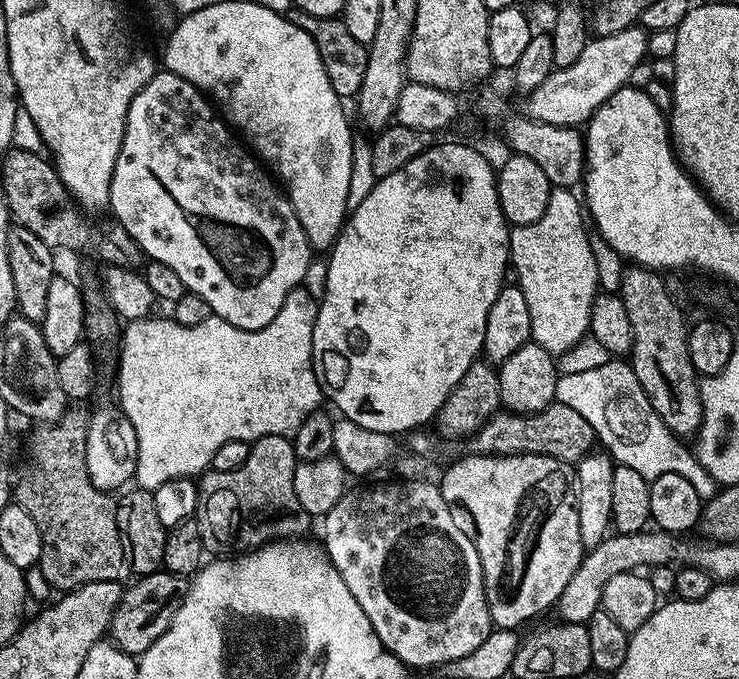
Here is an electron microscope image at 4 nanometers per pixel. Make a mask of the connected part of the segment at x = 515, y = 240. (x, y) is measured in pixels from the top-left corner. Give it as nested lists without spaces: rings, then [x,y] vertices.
[[[556,188],[551,191],[549,196],[548,204],[544,214],[536,220],[536,222],[528,225],[522,225],[513,227],[509,231],[509,257],[510,264],[513,270],[513,273],[516,272],[518,280],[516,280],[517,287],[520,287],[522,292],[526,297],[526,304],[529,307],[530,311],[530,324],[532,332],[533,343],[536,343],[542,346],[548,353],[553,356],[561,356],[571,350],[575,345],[580,343],[585,339],[585,336],[589,333],[589,318],[590,310],[592,309],[593,302],[598,295],[598,266],[592,252],[592,248],[588,242],[588,238],[582,228],[582,218],[584,219],[584,214],[582,211],[582,204],[579,200],[579,197],[573,195],[574,192],[571,189]]]

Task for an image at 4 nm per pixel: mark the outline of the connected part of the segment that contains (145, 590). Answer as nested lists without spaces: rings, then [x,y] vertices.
[[[167,570],[152,572],[148,576],[141,576],[132,584],[123,589],[120,605],[116,608],[112,616],[112,627],[110,629],[111,639],[116,647],[129,656],[139,657],[141,652],[145,652],[170,626],[178,606],[184,603],[186,591],[185,577],[175,576]]]

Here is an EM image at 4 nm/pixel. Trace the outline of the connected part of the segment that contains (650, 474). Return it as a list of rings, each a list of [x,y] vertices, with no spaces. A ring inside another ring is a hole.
[[[612,358],[606,364],[585,372],[560,374],[556,379],[555,396],[557,403],[577,411],[590,423],[593,435],[599,443],[602,442],[601,447],[616,464],[630,466],[630,470],[636,471],[649,482],[662,474],[680,474],[694,486],[694,490],[698,490],[704,502],[717,493],[716,481],[710,478],[710,474],[706,474],[706,470],[694,458],[689,459],[685,465],[668,464],[676,456],[679,437],[673,435],[658,418],[642,390],[641,382],[627,361]]]

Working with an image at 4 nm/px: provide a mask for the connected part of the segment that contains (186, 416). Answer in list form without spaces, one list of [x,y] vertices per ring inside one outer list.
[[[301,286],[290,290],[290,294],[286,294],[286,302],[282,302],[282,310],[278,310],[278,314],[274,314],[274,318],[265,328],[258,330],[242,330],[238,326],[226,322],[222,317],[214,315],[206,318],[206,322],[198,322],[198,326],[182,326],[171,318],[130,320],[123,325],[122,335],[118,340],[118,345],[120,344],[120,401],[118,401],[118,407],[130,420],[130,426],[134,426],[134,434],[138,438],[138,462],[134,477],[137,489],[150,492],[150,484],[157,488],[162,486],[162,482],[170,482],[183,476],[199,477],[211,465],[218,446],[226,446],[226,442],[234,442],[235,440],[251,442],[263,436],[291,438],[295,436],[298,426],[302,426],[302,422],[306,422],[309,414],[321,407],[320,383],[314,374],[314,366],[312,365],[312,339],[314,338],[318,300],[315,295],[312,297],[306,289],[307,287]]]

